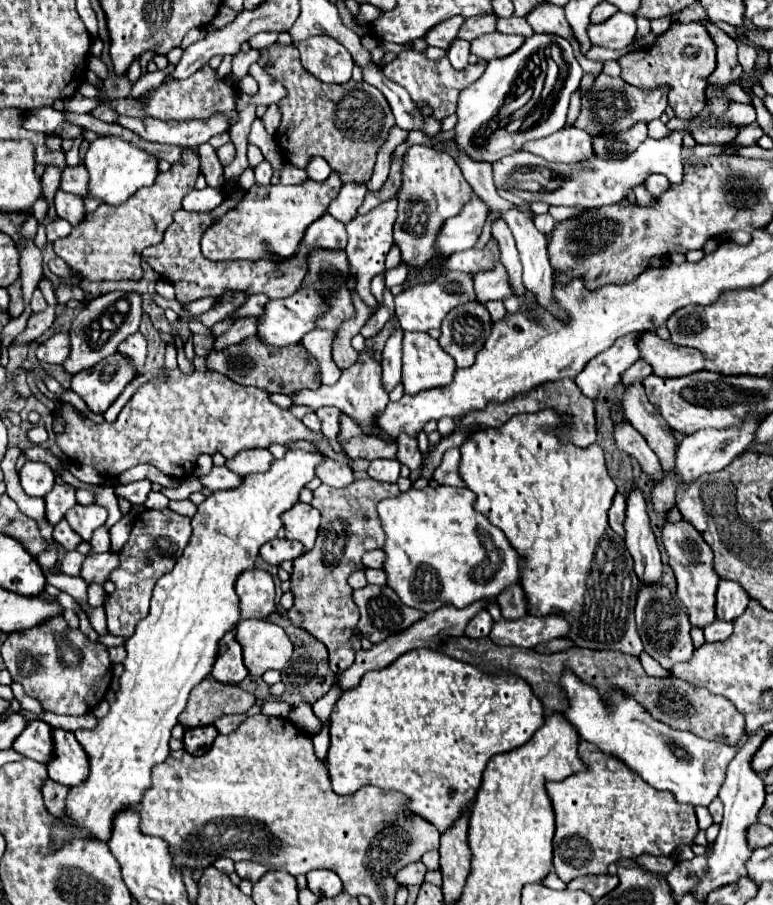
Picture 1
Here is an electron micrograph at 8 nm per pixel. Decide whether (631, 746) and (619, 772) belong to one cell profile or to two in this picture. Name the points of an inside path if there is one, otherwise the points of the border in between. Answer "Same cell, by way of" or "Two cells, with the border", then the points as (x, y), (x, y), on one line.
Two cells, with the border (581, 741), (595, 744), (605, 755), (622, 760), (656, 790), (671, 792), (676, 802), (692, 806)

